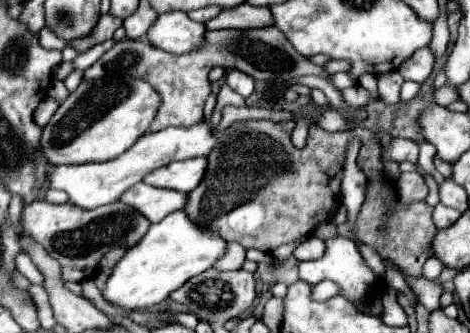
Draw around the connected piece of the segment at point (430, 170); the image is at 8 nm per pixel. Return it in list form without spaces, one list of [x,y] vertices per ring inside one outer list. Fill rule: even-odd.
[[[425,141],[417,142],[419,145],[418,164],[430,175],[433,176],[437,183],[442,183],[445,178],[437,172],[434,165],[434,156],[436,149],[430,143]]]

